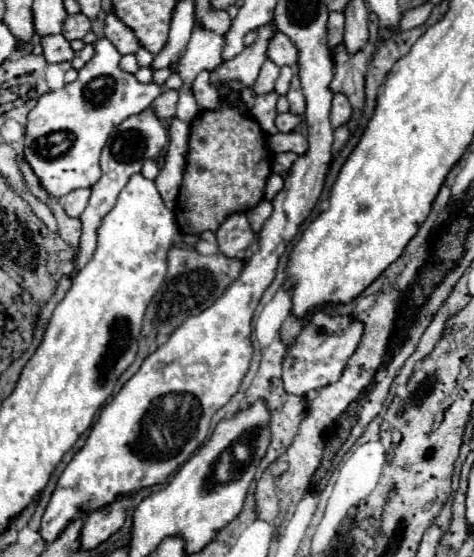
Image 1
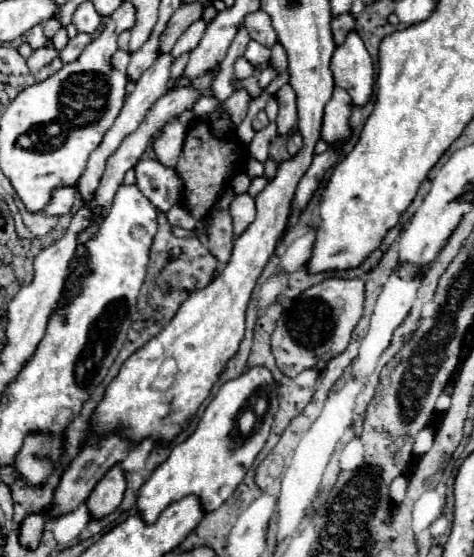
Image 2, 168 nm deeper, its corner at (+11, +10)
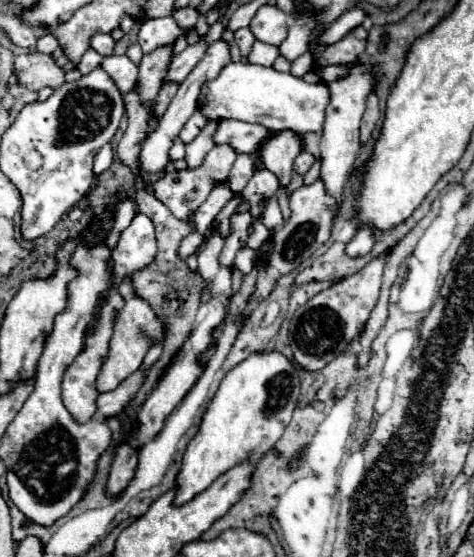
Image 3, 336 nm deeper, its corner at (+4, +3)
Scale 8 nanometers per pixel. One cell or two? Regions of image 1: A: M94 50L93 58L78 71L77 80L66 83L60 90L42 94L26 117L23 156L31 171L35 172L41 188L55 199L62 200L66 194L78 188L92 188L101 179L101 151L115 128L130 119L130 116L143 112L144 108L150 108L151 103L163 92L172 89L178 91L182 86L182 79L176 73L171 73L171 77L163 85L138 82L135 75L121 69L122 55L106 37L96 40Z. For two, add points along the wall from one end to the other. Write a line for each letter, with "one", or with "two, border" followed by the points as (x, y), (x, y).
A: one

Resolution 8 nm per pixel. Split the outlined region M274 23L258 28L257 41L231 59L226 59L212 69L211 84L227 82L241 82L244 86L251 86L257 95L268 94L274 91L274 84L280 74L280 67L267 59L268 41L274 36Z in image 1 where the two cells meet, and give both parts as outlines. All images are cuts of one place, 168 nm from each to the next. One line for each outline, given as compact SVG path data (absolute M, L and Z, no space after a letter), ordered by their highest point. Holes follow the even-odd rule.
M274 23L266 24L266 26L258 28L257 41L231 59L226 59L212 69L211 84L220 87L219 84L227 84L227 82L241 82L244 86L252 86L257 81L259 70L267 60L268 41L274 36Z
M269 59L265 60L263 66L261 66L259 70L257 81L255 81L251 86L253 92L257 95L273 92L274 84L279 74L280 67Z

